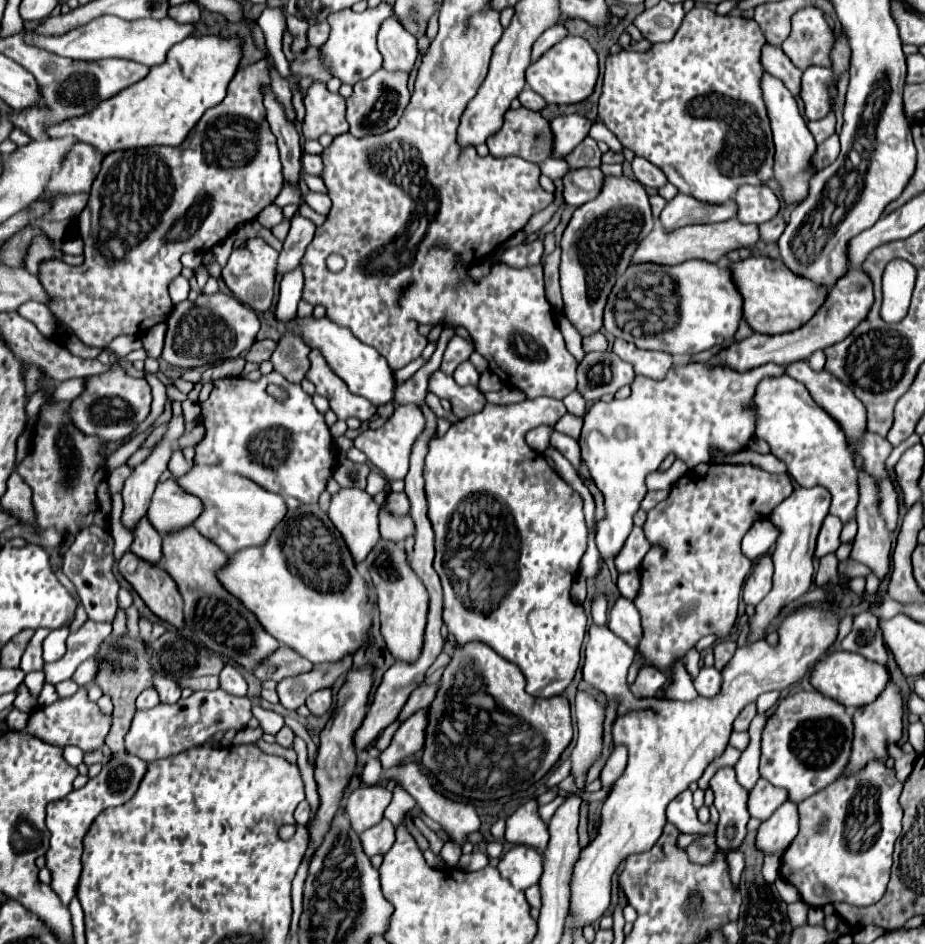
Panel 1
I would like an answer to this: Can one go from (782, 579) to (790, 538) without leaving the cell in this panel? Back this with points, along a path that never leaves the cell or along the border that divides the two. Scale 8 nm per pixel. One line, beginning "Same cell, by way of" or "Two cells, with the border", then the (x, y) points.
Same cell, by way of (783, 565)

